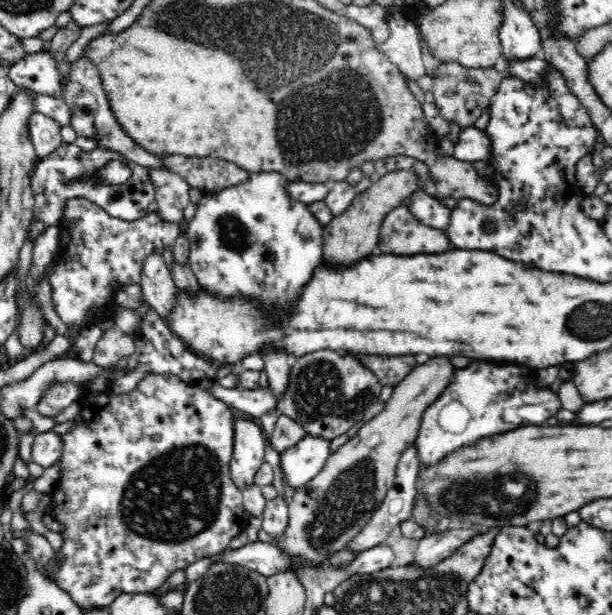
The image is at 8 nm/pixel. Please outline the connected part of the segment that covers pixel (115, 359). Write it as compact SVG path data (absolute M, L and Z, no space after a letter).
M115 326L103 330L94 350L94 364L108 369L123 364L124 358L135 353L134 337Z

